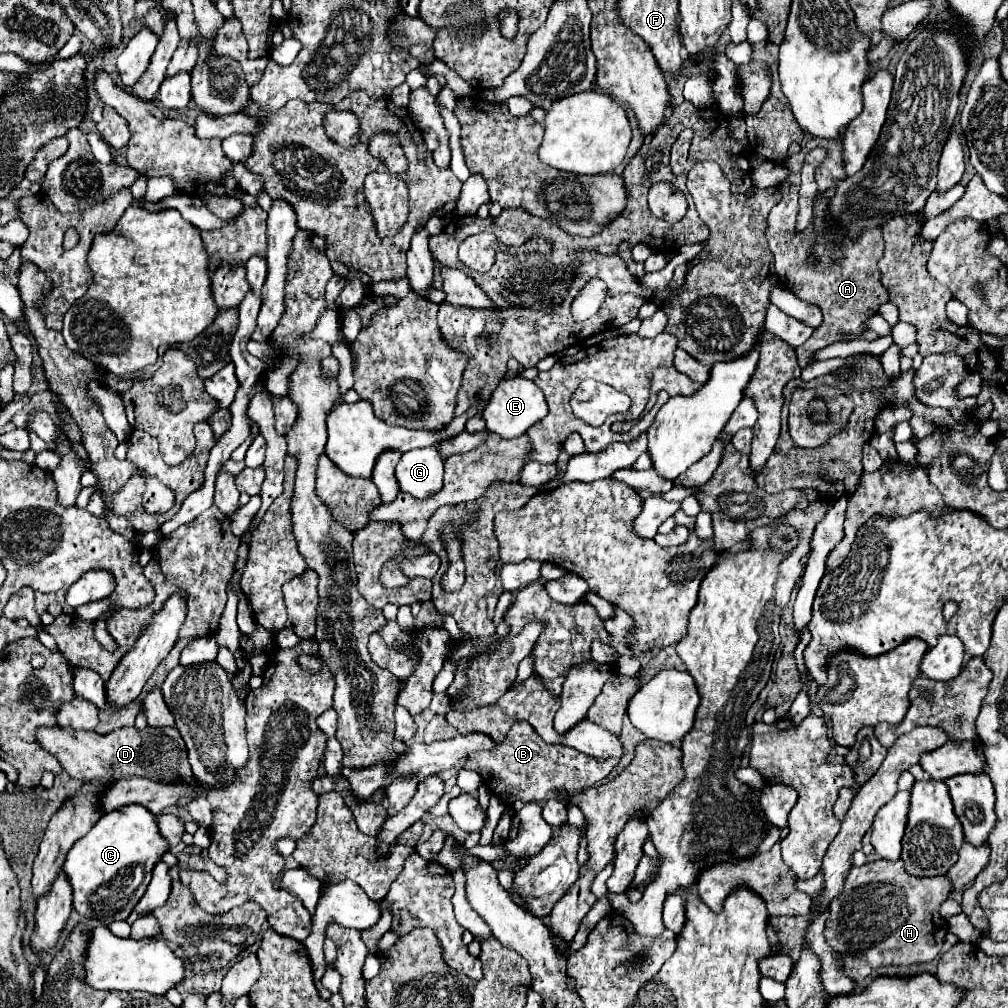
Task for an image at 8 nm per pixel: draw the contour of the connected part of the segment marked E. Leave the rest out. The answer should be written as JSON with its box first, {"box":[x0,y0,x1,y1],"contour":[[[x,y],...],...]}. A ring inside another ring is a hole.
{"box":[482,376,548,440],"contour":[[[516,376],[516,378],[504,378],[498,384],[498,388],[492,392],[490,404],[482,412],[482,418],[486,420],[486,428],[490,432],[510,440],[510,438],[526,434],[526,430],[534,426],[538,420],[542,420],[546,414],[548,414],[548,404],[544,400],[542,390],[534,382],[524,380],[522,376]]]}

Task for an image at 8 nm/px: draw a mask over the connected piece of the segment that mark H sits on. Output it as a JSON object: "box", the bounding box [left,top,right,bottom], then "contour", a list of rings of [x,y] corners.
{"box":[824,860,952,982],"contour":[[[876,860],[876,862],[868,862],[864,866],[854,866],[850,872],[848,872],[848,878],[846,878],[846,886],[844,886],[844,892],[830,904],[830,916],[826,920],[826,930],[824,930],[824,936],[828,940],[828,944],[832,948],[836,948],[836,952],[840,952],[844,956],[844,972],[848,972],[848,976],[852,976],[854,982],[862,982],[866,980],[878,966],[912,966],[912,964],[920,964],[920,962],[932,962],[940,950],[942,950],[942,944],[944,944],[944,936],[948,934],[948,928],[946,928],[946,920],[940,916],[940,904],[950,898],[952,894],[952,882],[948,880],[948,876],[936,876],[936,878],[914,878],[910,876],[906,870],[904,870],[904,864],[902,860]]]}

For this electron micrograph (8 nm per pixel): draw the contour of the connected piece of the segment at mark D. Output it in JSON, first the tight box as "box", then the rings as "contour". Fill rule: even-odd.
{"box":[36,726,192,782],"contour":[[[54,726],[54,728],[38,728],[36,742],[40,748],[50,752],[72,778],[82,780],[82,782],[110,780],[110,778],[118,780],[118,778],[128,778],[128,776],[146,776],[146,778],[152,778],[156,782],[176,782],[182,778],[192,780],[192,770],[188,764],[188,752],[186,752],[184,740],[176,728],[152,728],[152,726],[148,726],[144,730],[120,728],[120,730],[114,730],[114,732],[102,736],[102,734],[90,732],[90,730],[74,730],[74,728]]]}

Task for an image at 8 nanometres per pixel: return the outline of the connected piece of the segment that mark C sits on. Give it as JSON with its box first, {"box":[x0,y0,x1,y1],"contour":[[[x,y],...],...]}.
{"box":[64,804,168,926],"contour":[[[132,804],[116,812],[106,812],[92,830],[70,848],[64,862],[64,872],[74,888],[74,908],[78,914],[106,926],[114,920],[126,920],[144,896],[152,880],[152,870],[166,850],[168,842],[162,838],[156,816],[148,812],[148,808]]]}

